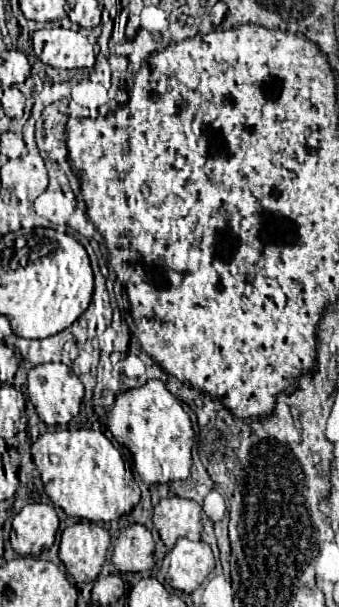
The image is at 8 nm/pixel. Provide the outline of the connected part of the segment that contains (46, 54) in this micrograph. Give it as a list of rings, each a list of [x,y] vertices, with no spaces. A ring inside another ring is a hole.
[[[53,27],[33,33],[35,55],[57,69],[81,69],[95,65],[93,45],[79,31]]]

